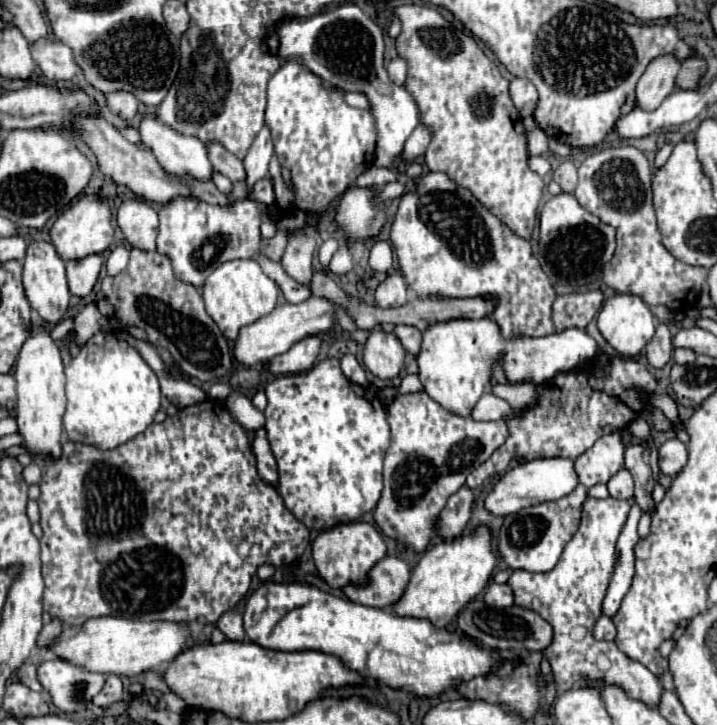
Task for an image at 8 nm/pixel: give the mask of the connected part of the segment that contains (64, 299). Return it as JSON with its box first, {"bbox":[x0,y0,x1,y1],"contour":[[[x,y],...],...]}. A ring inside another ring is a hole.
{"bbox":[22,242,70,324],"contour":[[[30,242],[26,248],[26,258],[24,258],[24,274],[22,274],[22,284],[24,292],[30,300],[30,306],[46,320],[48,324],[58,324],[66,310],[68,310],[68,300],[70,300],[70,290],[66,282],[66,268],[64,260],[58,256],[56,248],[50,242]]]}

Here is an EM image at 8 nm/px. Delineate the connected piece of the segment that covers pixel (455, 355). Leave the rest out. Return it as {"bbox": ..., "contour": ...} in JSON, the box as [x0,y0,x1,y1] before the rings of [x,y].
{"bbox":[418,318,600,416],"contour":[[[492,318],[480,320],[448,320],[436,322],[426,328],[422,350],[418,354],[420,380],[432,400],[450,410],[452,414],[466,416],[474,408],[474,402],[484,394],[484,388],[492,374],[492,364],[500,362],[508,378],[514,382],[542,384],[562,370],[582,368],[590,358],[600,352],[600,346],[592,336],[578,328],[566,328],[546,336],[514,336],[504,338],[498,324]]]}

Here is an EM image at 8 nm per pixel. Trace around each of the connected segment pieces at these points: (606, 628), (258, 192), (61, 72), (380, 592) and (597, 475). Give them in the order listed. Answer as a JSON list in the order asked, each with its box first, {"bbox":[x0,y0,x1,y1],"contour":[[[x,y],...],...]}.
[{"bbox":[594,616,616,640],"contour":[[[600,616],[600,620],[594,626],[594,638],[606,638],[606,640],[614,640],[616,638],[616,626],[614,626],[612,618]]]},{"bbox":[250,176,274,206],"contour":[[[268,176],[268,178],[262,178],[262,180],[258,180],[258,182],[254,184],[254,188],[252,188],[252,192],[250,192],[250,198],[260,200],[260,202],[264,202],[266,206],[274,204],[274,186],[272,186],[270,176]]]},{"bbox":[30,38,82,84],"contour":[[[42,38],[30,42],[30,52],[48,82],[60,84],[82,74],[78,66],[74,66],[72,50],[68,46],[62,46],[60,42],[48,42],[46,38]]]},{"bbox":[344,556,410,608],"contour":[[[386,556],[370,570],[370,584],[368,586],[344,586],[344,594],[364,606],[374,608],[388,608],[400,600],[410,580],[410,568],[402,558]]]},{"bbox":[576,432,624,488],"contour":[[[622,432],[602,436],[586,454],[576,458],[576,470],[580,484],[592,488],[594,484],[606,484],[624,466]]]}]

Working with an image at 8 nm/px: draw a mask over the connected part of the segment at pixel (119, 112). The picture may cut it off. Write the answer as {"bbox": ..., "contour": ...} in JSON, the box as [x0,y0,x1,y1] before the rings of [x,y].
{"bbox":[106,92,138,120],"contour":[[[112,92],[106,96],[106,104],[110,112],[122,120],[132,120],[138,112],[138,100],[130,92]]]}

